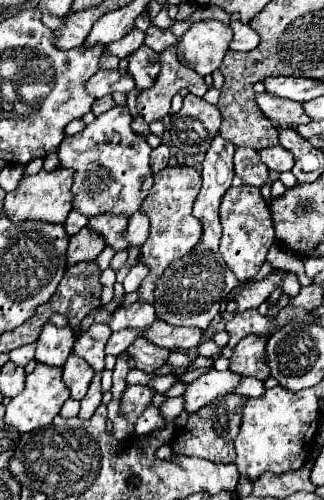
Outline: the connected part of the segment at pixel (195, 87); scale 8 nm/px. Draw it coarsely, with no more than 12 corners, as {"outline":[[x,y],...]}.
{"outline":[[177,49],[161,53],[161,75],[137,99],[147,123],[171,111],[171,99],[187,87],[203,97],[207,83],[179,63]]}

